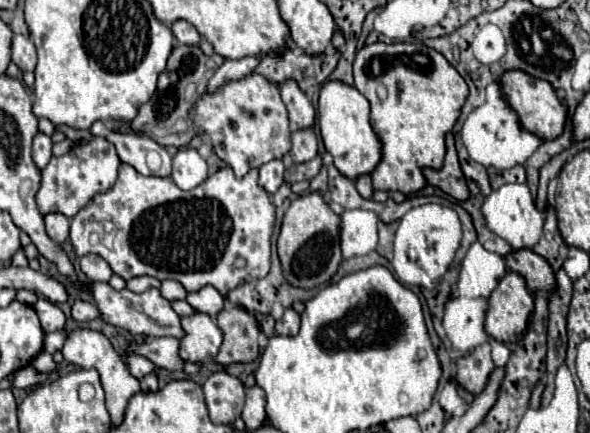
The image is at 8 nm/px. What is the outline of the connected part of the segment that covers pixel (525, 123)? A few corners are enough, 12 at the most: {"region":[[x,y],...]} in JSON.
{"region":[[506,71],[506,103],[520,125],[540,139],[556,139],[566,107],[550,83]]}

